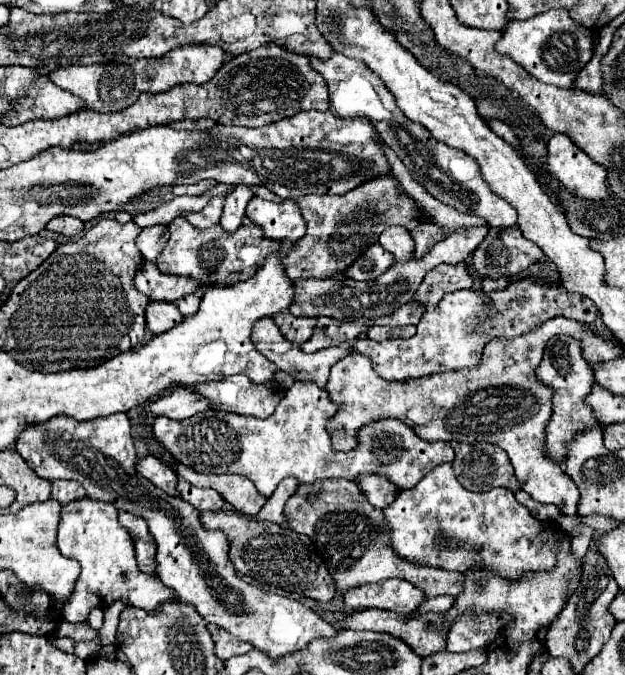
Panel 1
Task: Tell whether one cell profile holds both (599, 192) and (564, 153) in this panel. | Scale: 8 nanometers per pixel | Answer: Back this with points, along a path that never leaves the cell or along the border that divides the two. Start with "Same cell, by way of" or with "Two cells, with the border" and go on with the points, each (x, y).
Same cell, by way of (567, 157)

